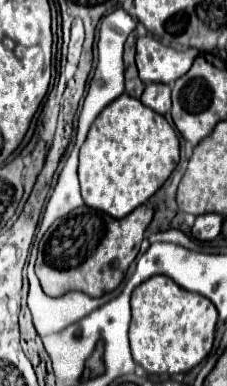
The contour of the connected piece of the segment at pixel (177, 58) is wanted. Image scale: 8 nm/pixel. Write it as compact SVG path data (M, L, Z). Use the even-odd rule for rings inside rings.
M138 37L138 53L136 65L140 79L144 81L145 89L148 83L164 83L170 87L170 108L172 105L171 92L176 79L180 79L198 57L198 49L188 47L182 50L182 45L170 43L164 45L152 37Z

